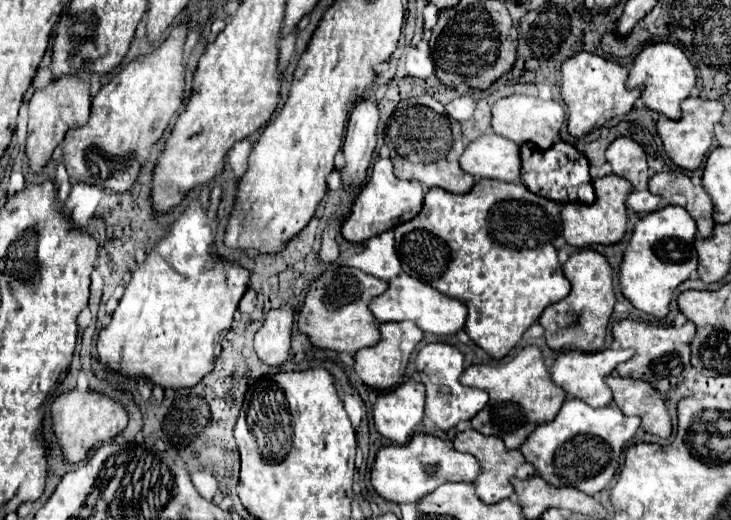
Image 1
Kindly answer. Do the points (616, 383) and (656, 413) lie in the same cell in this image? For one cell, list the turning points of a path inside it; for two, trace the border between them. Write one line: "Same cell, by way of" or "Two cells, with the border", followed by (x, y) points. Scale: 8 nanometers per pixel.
Same cell, by way of (636, 393)

